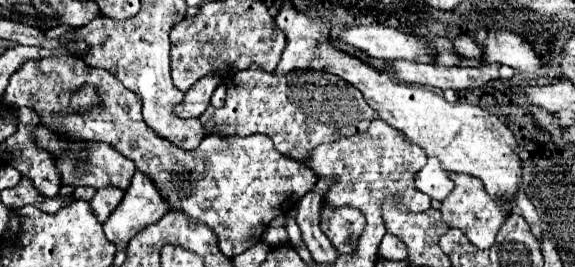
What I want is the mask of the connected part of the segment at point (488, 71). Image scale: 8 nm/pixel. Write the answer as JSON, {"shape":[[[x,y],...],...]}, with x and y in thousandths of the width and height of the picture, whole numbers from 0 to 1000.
{"shape":[[[678,228],[675,258],[706,311],[751,318],[762,333],[821,333],[856,296],[866,296],[866,236],[835,251],[769,251],[758,236],[717,236],[717,228]]]}

